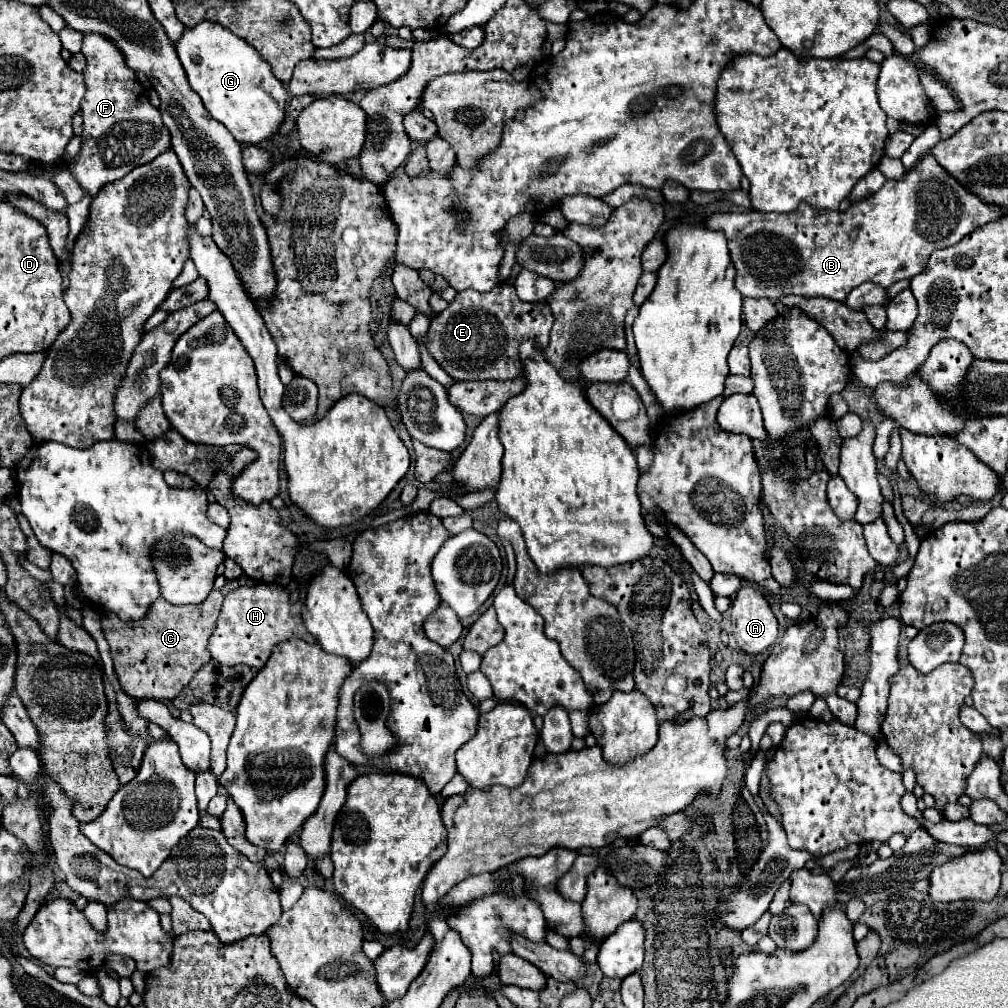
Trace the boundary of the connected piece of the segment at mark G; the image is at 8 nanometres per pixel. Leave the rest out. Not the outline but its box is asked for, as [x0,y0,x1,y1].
[176,21,288,145]

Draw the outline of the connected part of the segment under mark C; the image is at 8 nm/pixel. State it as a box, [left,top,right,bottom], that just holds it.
[102,589,224,699]

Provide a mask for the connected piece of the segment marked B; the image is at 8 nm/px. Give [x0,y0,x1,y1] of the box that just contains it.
[704,153,1004,301]

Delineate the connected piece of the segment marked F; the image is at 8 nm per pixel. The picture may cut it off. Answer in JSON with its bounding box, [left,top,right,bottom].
[66,35,172,195]

